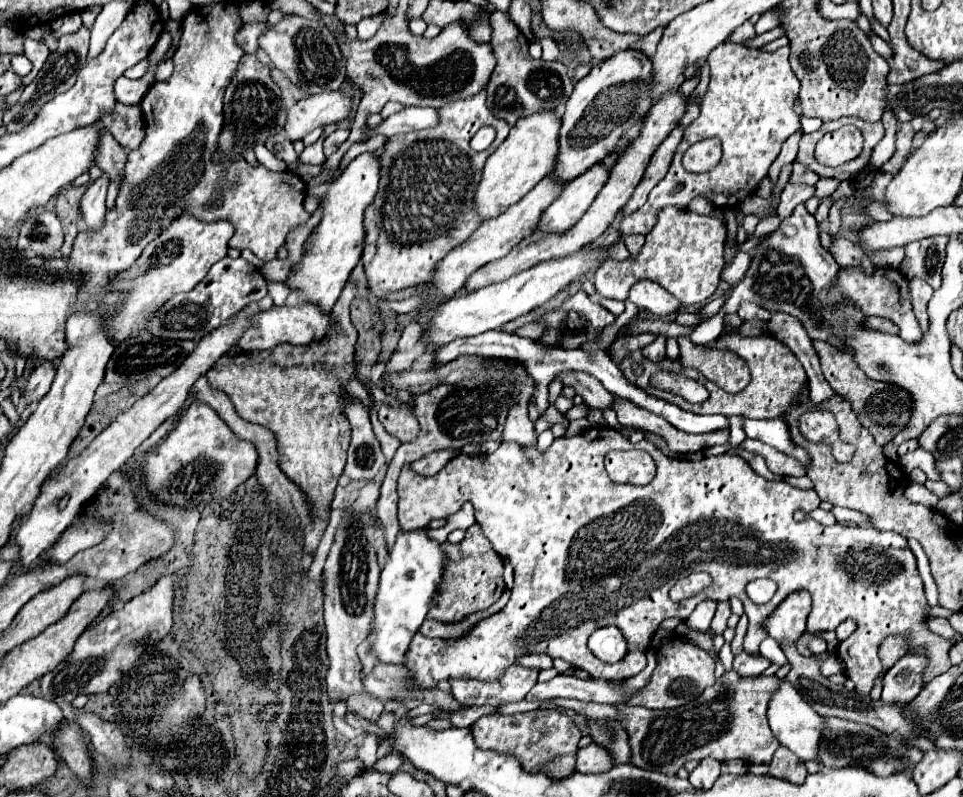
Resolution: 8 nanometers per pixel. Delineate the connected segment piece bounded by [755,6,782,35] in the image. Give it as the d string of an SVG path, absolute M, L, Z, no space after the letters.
M778 6L774 10L768 10L755 24L756 34L762 34L782 24L782 12L778 12Z

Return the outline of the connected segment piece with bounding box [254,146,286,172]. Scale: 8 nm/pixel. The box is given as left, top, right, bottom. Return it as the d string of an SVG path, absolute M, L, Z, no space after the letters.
M258 146L254 152L256 152L256 158L258 158L258 162L262 166L266 166L270 170L276 170L276 172L284 172L286 170L286 164L282 160L278 160L266 146Z

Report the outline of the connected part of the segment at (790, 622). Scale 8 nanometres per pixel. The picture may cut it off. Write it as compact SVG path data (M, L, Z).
M792 592L774 610L770 620L766 620L768 634L778 642L796 642L806 628L806 618L810 614L812 598L808 592Z

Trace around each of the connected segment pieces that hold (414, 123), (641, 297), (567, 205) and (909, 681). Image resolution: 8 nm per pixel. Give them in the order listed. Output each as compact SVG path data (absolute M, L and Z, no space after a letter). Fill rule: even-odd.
M404 108L398 114L392 114L386 118L376 130L368 128L368 134L384 134L384 136L394 136L394 134L406 134L406 132L416 132L424 128L434 128L438 126L440 116L438 110L434 108Z
M640 280L630 288L628 300L634 302L640 310L648 310L658 316L668 316L680 308L680 302L670 296L668 290L664 290L660 284L652 280Z
M602 162L594 164L584 174L570 180L562 196L544 210L538 228L548 232L562 232L566 228L572 228L580 220L580 216L590 208L606 180L608 170Z
M914 652L902 656L884 676L884 690L882 700L886 704L900 704L910 702L920 688L924 688L924 682L920 680L920 672L926 666L924 652Z

